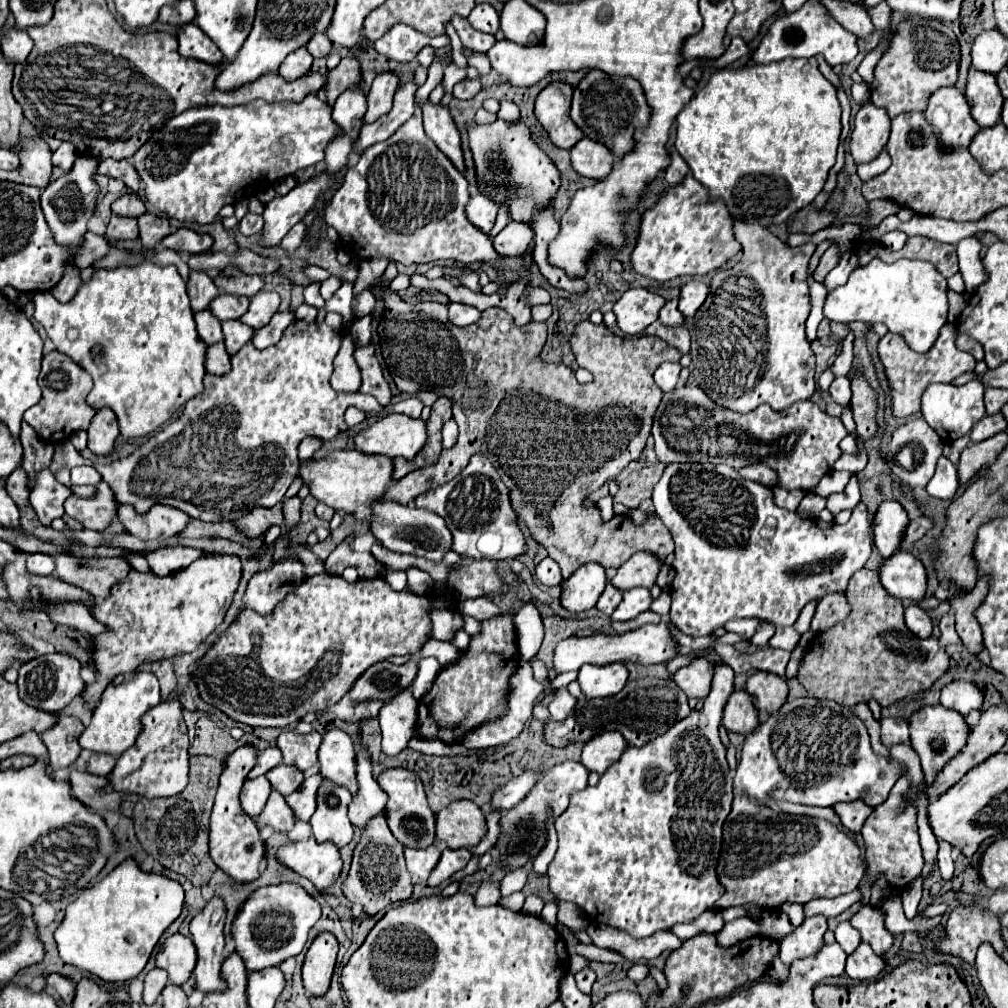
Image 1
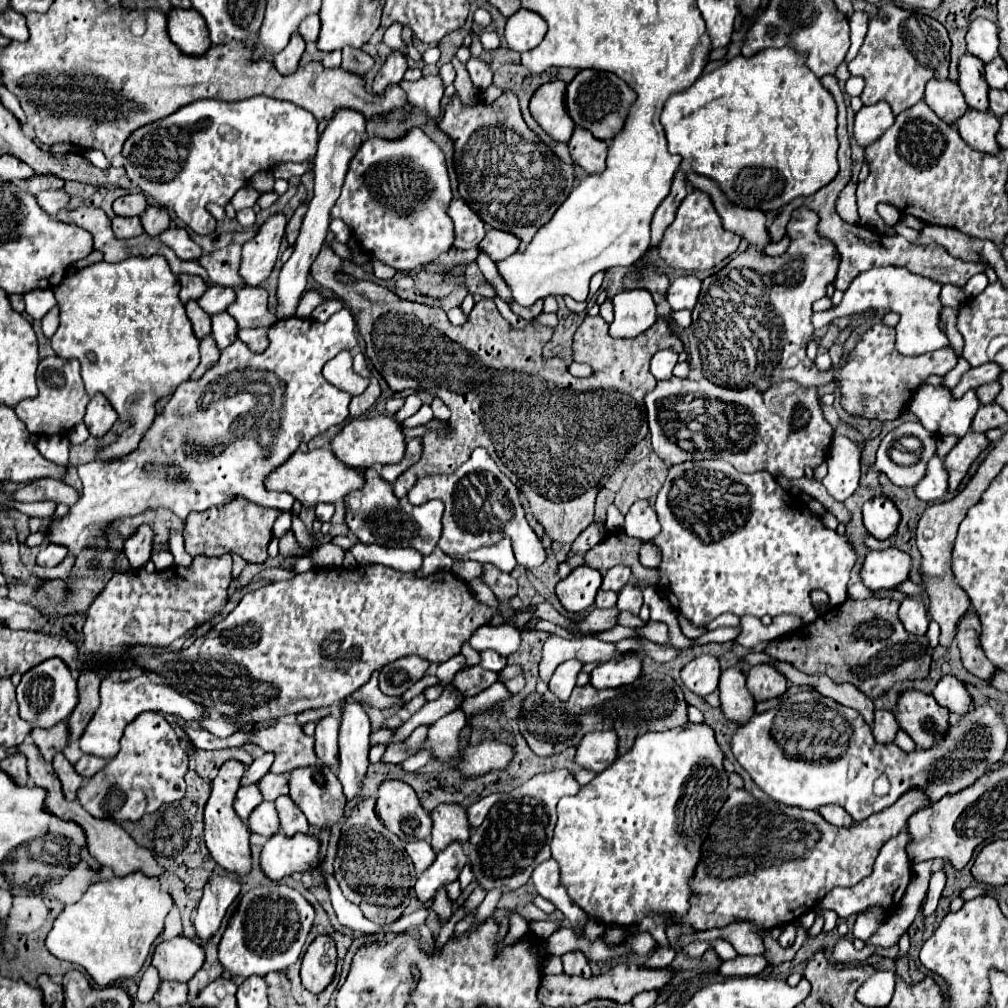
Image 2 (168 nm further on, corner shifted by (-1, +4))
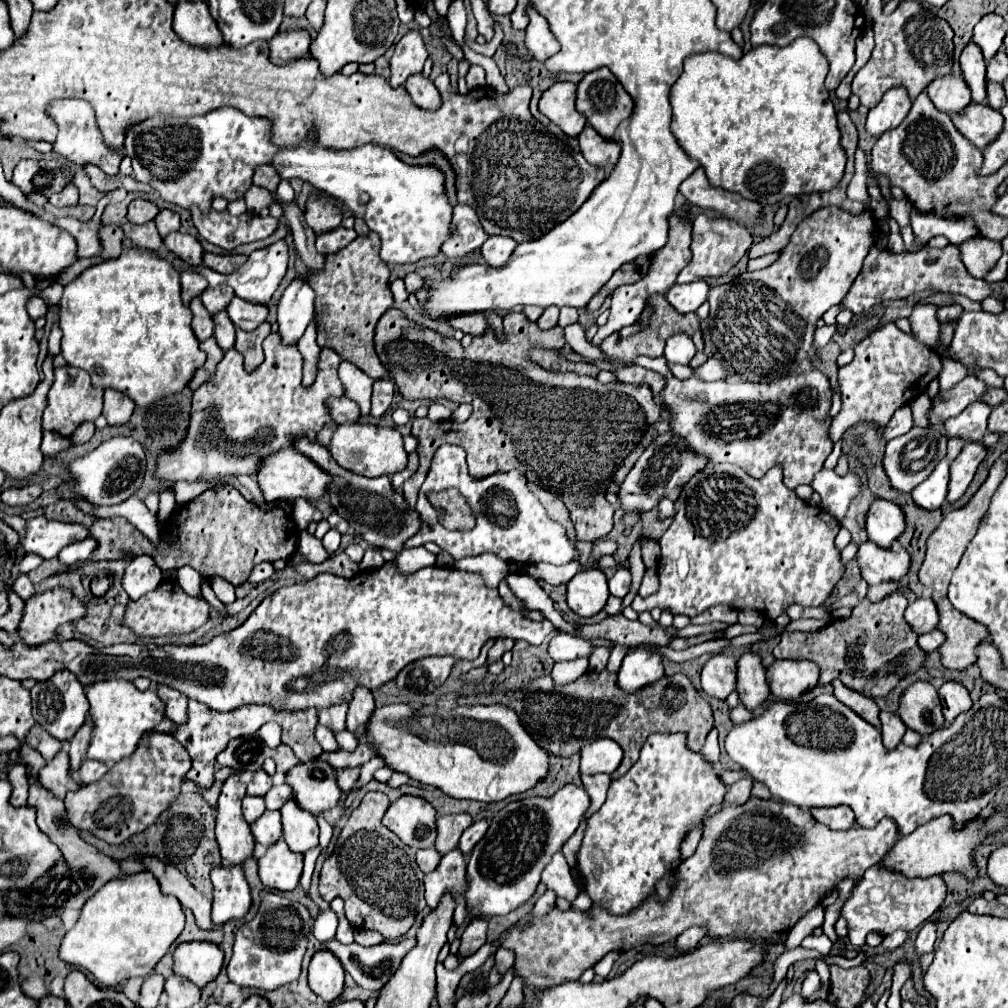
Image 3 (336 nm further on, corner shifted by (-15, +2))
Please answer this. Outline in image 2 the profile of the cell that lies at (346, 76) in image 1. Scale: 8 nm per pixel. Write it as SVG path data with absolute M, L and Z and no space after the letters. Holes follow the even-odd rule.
M344 48L342 56L344 56L342 68L348 72L354 72L354 74L360 74L360 76L364 76L374 64L374 60L366 52L354 50L354 48Z

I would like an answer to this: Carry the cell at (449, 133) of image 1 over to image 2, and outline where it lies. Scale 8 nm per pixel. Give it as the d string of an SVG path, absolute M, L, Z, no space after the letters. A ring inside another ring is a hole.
M422 76L416 82L402 80L398 84L406 94L414 108L428 112L432 118L440 114L440 100L444 94L444 84L440 76Z

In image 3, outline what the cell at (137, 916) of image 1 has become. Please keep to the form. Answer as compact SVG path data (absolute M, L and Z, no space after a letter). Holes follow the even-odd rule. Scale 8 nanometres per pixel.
M144 870L126 878L116 878L104 884L92 898L86 900L82 906L82 914L72 930L66 932L60 944L60 958L68 964L80 966L90 970L100 986L114 988L120 982L132 978L132 976L148 976L152 974L158 960L168 952L172 942L180 936L184 928L184 912L174 896L164 896L160 892L160 884L154 878L152 872Z

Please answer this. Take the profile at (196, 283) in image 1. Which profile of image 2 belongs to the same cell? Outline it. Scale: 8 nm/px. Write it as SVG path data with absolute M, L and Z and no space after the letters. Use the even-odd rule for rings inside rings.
M182 274L182 276L178 276L178 280L180 280L180 294L178 294L178 298L182 300L182 304L186 304L188 300L198 300L208 288L200 276Z

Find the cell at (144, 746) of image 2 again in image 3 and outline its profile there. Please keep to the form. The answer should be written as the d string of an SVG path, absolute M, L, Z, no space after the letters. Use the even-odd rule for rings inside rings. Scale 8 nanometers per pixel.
M146 732L132 756L120 760L96 784L70 792L64 800L66 818L76 828L88 828L108 844L122 844L128 836L142 832L158 820L182 794L184 776L192 768L188 750L168 732Z

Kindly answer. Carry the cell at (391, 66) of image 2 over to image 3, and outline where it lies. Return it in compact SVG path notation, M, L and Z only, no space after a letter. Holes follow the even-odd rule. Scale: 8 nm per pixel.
M410 30L394 48L394 54L390 58L390 86L400 86L406 82L408 76L422 72L422 66L428 58L428 52L424 48L424 42L418 34L418 30Z

